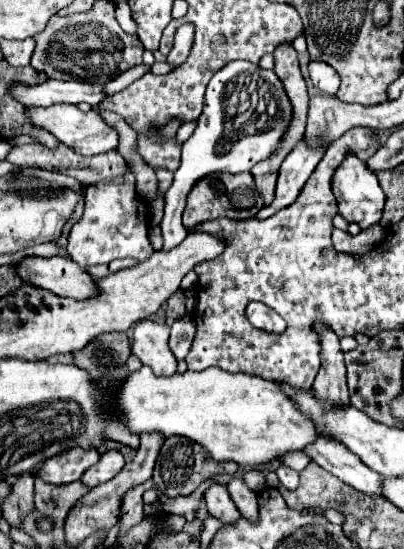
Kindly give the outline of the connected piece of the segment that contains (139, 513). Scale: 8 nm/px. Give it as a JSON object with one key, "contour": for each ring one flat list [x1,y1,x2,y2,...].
{"contour":[[148,480,132,490,128,490,124,494,124,500,122,500,122,522,120,522,120,532,126,532,130,530,134,524,138,524,142,518,144,518,144,502,142,502,142,494,148,490,148,488,154,488,154,482]]}

